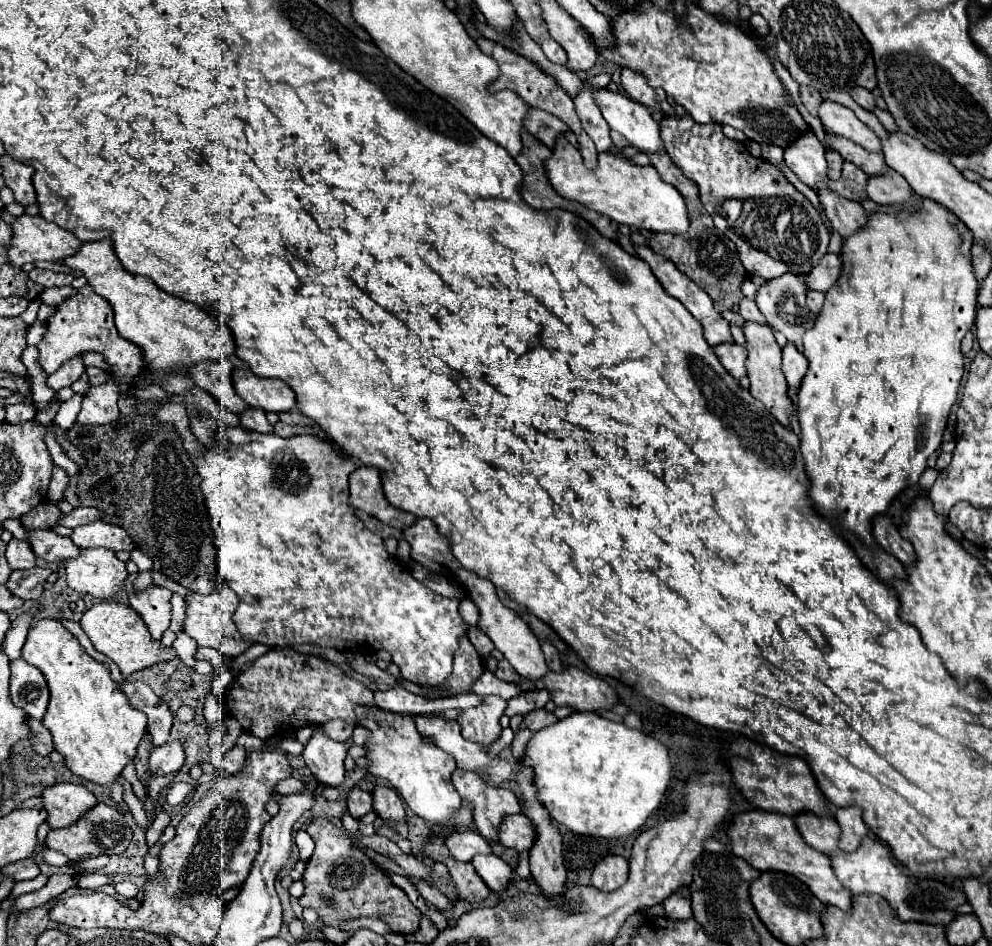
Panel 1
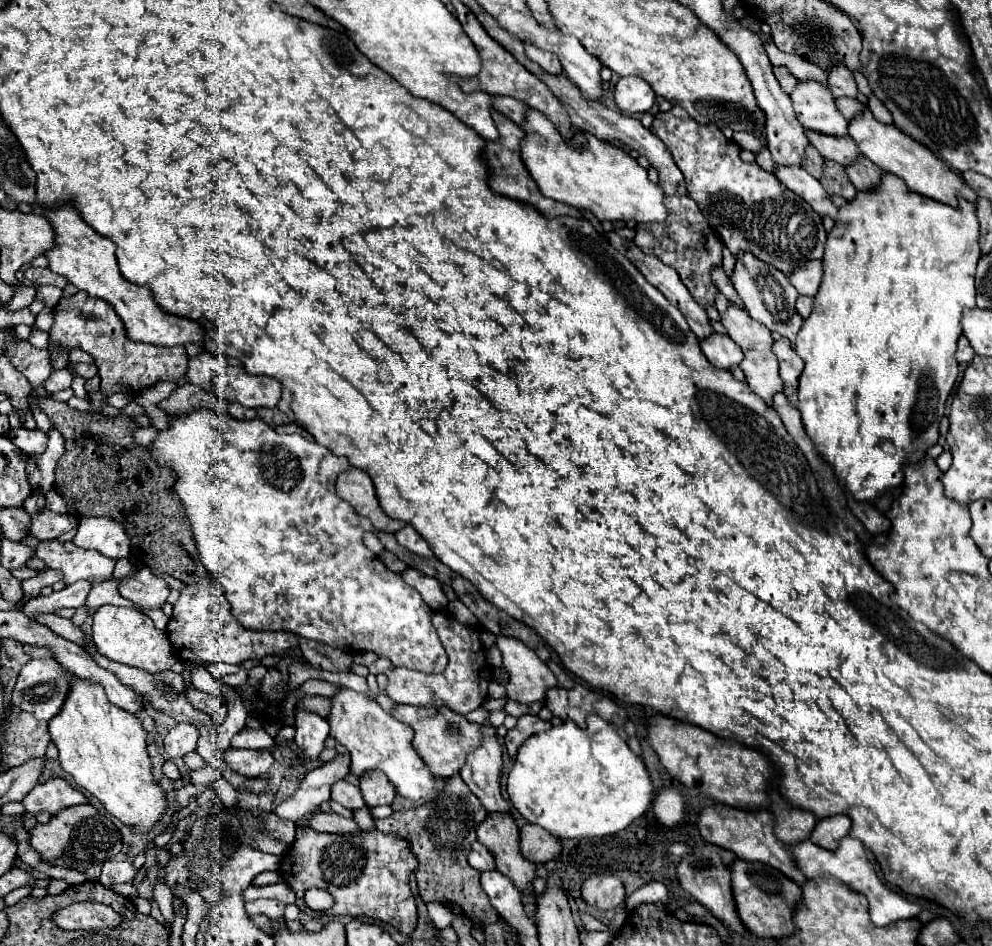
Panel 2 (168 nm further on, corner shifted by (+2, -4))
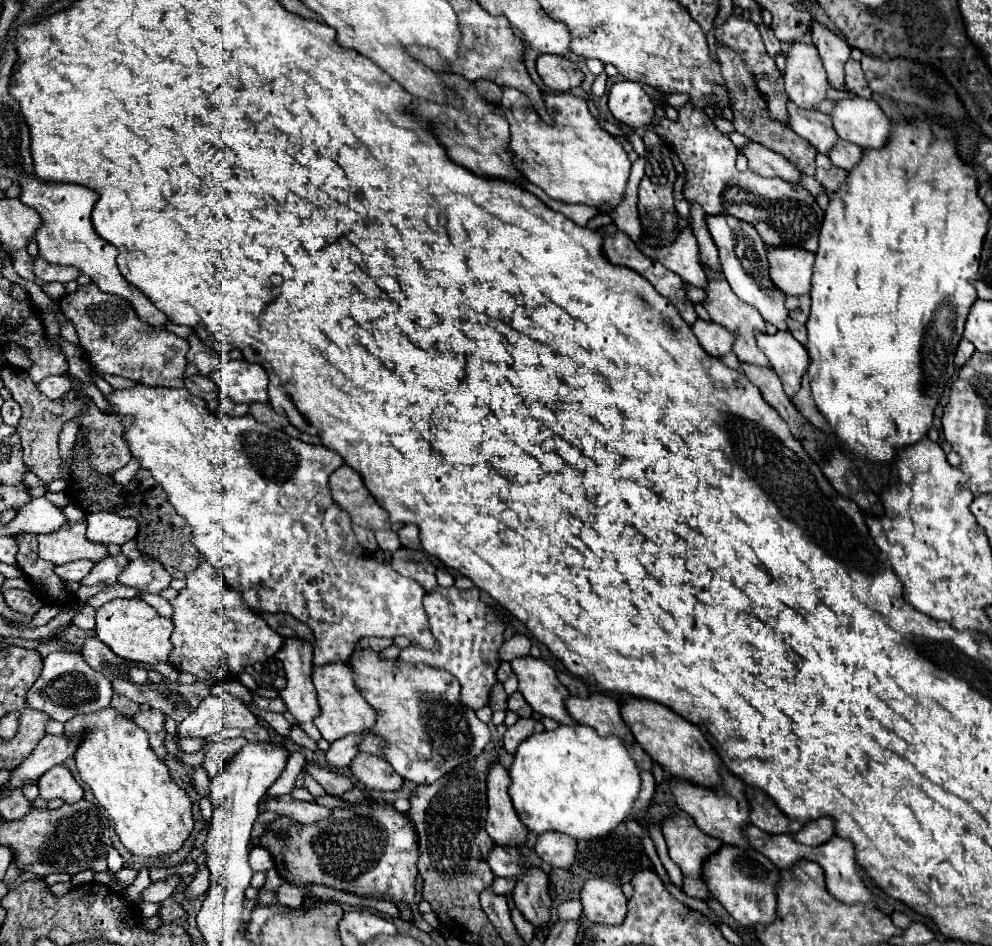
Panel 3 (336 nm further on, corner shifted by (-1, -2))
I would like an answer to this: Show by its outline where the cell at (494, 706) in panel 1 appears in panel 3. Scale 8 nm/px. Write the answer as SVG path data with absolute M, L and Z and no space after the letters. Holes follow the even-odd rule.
M500 763L492 765L488 773L488 817L486 831L496 845L520 847L528 839L528 829L518 819L508 795L510 779Z

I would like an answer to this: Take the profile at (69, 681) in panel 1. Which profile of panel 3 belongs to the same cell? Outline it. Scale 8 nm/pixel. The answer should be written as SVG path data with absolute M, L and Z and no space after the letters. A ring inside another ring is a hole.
M116 709L98 711L96 715L78 715L76 719L70 719L64 723L64 731L68 735L82 733L82 745L76 751L74 759L78 765L78 773L82 775L82 781L92 789L96 801L108 811L110 819L114 821L114 831L122 845L138 857L150 859L150 857L166 857L182 849L184 841L190 837L194 829L192 819L192 803L184 789L180 789L168 773L168 767L164 761L156 757L156 753L148 745L148 733L140 731L130 717L124 717Z

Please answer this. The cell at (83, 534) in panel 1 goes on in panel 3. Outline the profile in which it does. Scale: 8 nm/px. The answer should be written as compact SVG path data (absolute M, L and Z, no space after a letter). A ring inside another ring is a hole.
M90 513L86 517L88 531L86 537L96 543L116 543L122 545L130 541L138 531L138 521L134 517L120 517L116 513Z

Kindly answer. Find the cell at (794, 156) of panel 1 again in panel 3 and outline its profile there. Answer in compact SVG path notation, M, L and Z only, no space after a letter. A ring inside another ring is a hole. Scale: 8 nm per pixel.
M758 79L758 87L760 87L760 91L766 95L768 109L770 109L770 113L772 113L772 117L774 117L774 119L780 119L782 123L788 125L788 115L786 115L788 95L786 95L786 91L784 91L782 79L778 79L776 83L768 83L766 79Z

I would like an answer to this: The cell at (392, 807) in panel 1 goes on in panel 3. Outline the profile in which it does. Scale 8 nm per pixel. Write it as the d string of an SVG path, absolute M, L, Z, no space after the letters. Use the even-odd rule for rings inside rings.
M358 753L350 763L350 771L368 791L398 791L402 785L402 777L392 771L390 763L370 753Z

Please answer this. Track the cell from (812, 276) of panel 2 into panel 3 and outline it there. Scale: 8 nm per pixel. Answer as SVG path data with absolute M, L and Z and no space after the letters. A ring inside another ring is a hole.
M766 247L770 279L786 295L804 295L810 291L814 253L800 247Z

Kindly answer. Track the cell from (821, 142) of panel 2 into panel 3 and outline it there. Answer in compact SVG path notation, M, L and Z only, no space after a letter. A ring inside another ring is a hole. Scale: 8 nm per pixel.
M788 101L788 121L792 131L796 131L800 137L812 143L816 151L824 155L832 147L832 143L836 143L838 139L836 131L832 131L832 121L828 119L828 115L820 111L800 109L792 101Z

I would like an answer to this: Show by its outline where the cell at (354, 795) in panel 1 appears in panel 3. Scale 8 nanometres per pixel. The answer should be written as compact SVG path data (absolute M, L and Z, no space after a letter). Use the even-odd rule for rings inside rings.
M308 761L304 765L304 769L324 787L324 791L328 795L342 795L346 793L348 789L352 789L352 781L350 777L346 777L344 773L338 773L338 771L332 771L332 769L326 769L326 767L320 767L318 763L314 761Z

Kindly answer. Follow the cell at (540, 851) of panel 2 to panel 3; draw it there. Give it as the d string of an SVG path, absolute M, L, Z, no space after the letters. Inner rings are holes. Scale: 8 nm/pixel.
M544 833L536 841L538 857L552 867L570 867L576 859L576 839L564 833Z

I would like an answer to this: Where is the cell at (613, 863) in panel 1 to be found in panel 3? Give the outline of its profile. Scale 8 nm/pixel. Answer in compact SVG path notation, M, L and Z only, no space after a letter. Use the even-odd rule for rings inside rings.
M590 879L586 881L582 895L582 911L586 919L592 923L620 925L626 917L626 903L622 889L606 879Z

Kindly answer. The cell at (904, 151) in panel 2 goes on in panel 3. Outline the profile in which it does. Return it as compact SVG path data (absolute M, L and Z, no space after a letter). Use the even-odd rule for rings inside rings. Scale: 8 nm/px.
M840 99L828 115L834 131L862 149L880 149L888 143L890 121L872 99Z

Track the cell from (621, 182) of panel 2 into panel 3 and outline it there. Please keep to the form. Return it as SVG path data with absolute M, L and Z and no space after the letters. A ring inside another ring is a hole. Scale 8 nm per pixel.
M510 87L502 89L502 99L496 107L510 123L508 147L514 167L552 199L592 207L610 203L616 207L624 199L624 187L630 171L630 161L622 145L600 127L582 97L574 97L570 93L546 93L544 103L554 121L552 125L544 123L540 115L532 111L532 103L524 93Z

